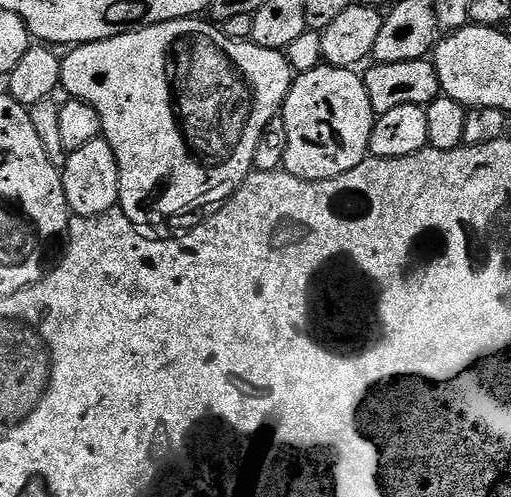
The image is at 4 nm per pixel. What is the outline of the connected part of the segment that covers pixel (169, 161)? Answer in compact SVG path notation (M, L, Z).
M186 18L183 20L168 20L162 24L146 24L136 30L119 34L115 38L107 38L90 44L79 44L70 47L69 53L61 61L61 88L69 91L74 100L87 102L101 116L103 139L115 150L115 158L119 166L119 207L132 224L138 228L148 229L148 224L161 224L188 208L204 202L208 196L214 196L217 202L224 202L233 195L249 173L254 171L253 159L255 146L259 146L259 134L284 109L289 87L293 85L295 73L289 65L288 55L284 51L276 52L254 44L252 39L233 40L226 36L216 23L205 18Z

